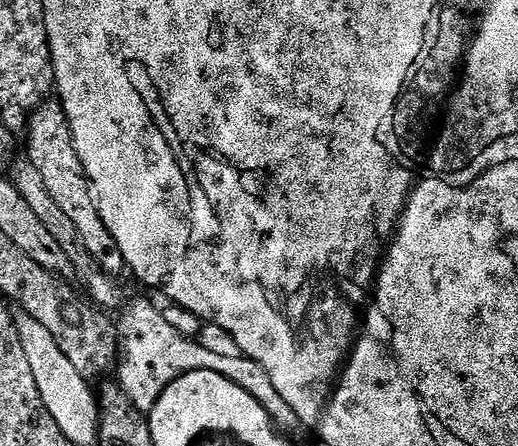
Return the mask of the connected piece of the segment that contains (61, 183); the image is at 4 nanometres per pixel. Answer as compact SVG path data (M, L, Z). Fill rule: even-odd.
M49 99L39 105L28 121L26 138L28 137L27 160L38 167L42 180L46 182L46 191L50 191L54 203L70 218L78 231L78 239L82 239L82 247L94 255L94 259L107 273L120 275L126 266L122 259L122 251L118 251L118 243L114 243L114 235L106 231L102 219L98 215L98 207L94 207L92 189L88 186L88 176L84 173L82 163L78 159L78 151L74 151L74 139L70 131L68 116L59 100Z

